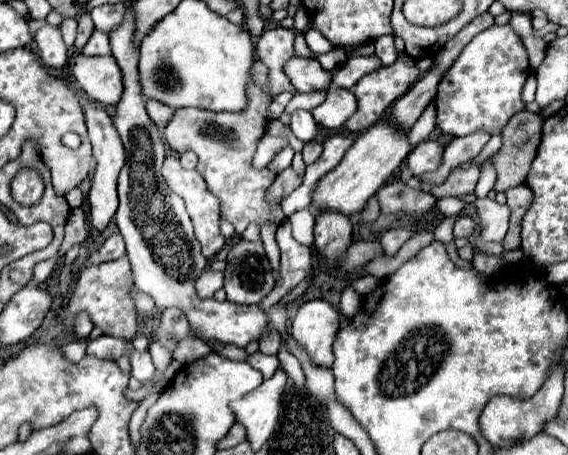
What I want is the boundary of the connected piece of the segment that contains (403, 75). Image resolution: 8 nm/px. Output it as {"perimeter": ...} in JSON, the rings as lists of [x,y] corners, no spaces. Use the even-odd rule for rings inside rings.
{"perimeter":[[[406,57],[406,59],[400,59],[396,61],[394,65],[390,67],[382,67],[380,71],[374,71],[366,77],[362,77],[354,87],[352,87],[352,93],[356,95],[356,101],[358,101],[358,109],[356,113],[346,121],[346,131],[350,133],[360,133],[360,131],[366,131],[368,127],[372,127],[376,121],[382,119],[382,115],[386,113],[386,109],[400,97],[404,95],[404,91],[408,91],[408,87],[412,87],[412,83],[416,83],[418,79],[418,69],[414,67],[414,59]]]}

